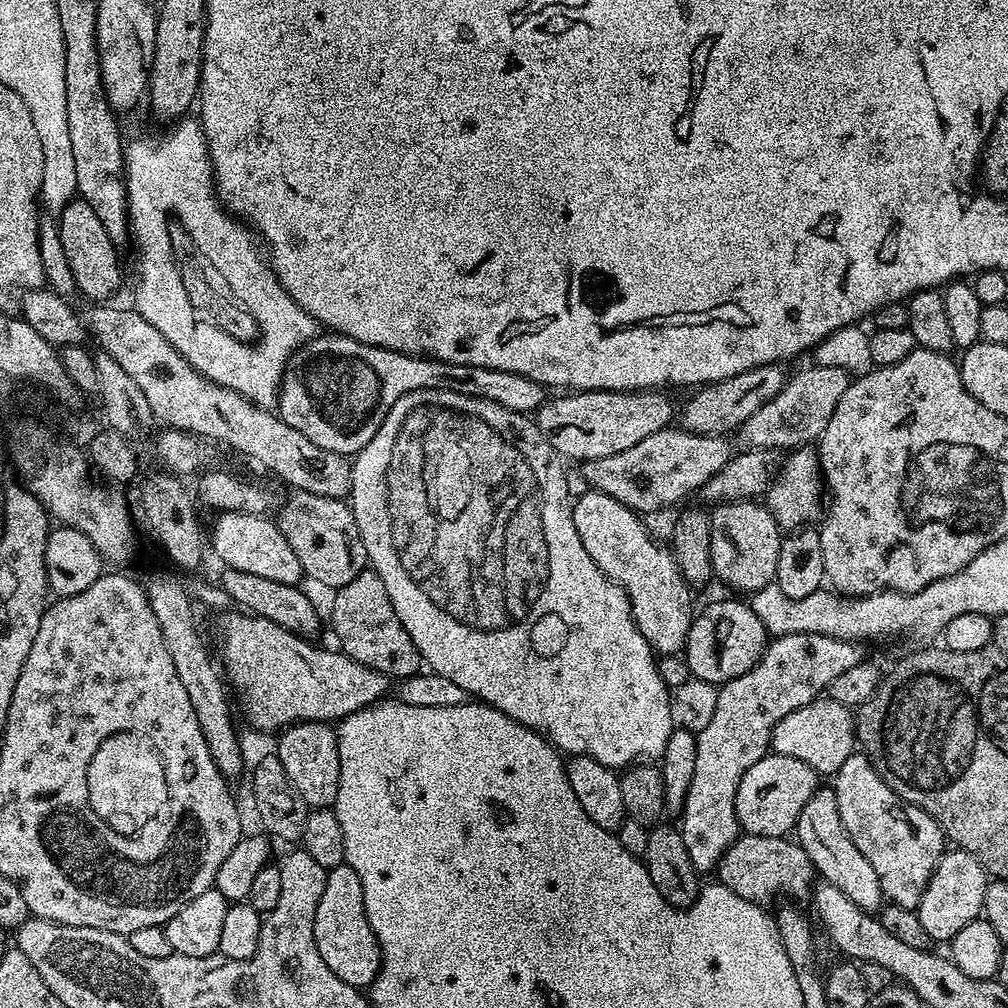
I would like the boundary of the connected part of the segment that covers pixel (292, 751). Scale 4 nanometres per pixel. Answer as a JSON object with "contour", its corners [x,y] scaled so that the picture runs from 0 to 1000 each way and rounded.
{"contour":[[[305,714],[289,718],[277,727],[278,739],[272,748],[284,764],[284,772],[294,781],[307,803],[329,802],[335,792],[337,753],[335,752],[335,726],[328,717],[319,714]]]}

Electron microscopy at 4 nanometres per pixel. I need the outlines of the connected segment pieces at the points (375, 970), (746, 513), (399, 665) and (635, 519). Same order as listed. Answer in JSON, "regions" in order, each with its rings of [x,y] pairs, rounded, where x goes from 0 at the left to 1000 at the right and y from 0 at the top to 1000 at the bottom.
{"regions":[[[[343,856],[324,862],[324,866],[323,883],[319,883],[315,903],[312,903],[312,935],[315,938],[315,946],[319,946],[319,954],[323,954],[323,958],[327,958],[327,962],[331,962],[331,966],[335,966],[339,974],[361,982],[373,972],[373,967],[377,964],[377,939],[363,911],[363,899],[359,895],[359,875]]],[[[749,495],[725,496],[705,505],[704,558],[709,574],[745,589],[767,578],[772,565],[776,525],[766,508]]],[[[362,565],[351,573],[351,577],[343,577],[343,581],[332,584],[329,595],[329,623],[333,626],[333,631],[337,634],[336,642],[347,653],[359,657],[361,661],[367,661],[386,673],[400,673],[402,671],[412,671],[418,666],[419,656],[417,646],[411,641],[407,629],[403,629],[403,621],[391,609],[391,601],[387,597],[387,589],[383,589],[383,581],[379,573],[368,565]]],[[[579,486],[575,493],[570,493],[567,513],[569,526],[573,526],[577,542],[581,542],[581,550],[589,554],[599,571],[623,590],[629,617],[648,648],[655,651],[678,648],[688,614],[688,587],[675,568],[668,545],[658,544],[653,537],[647,536],[642,522],[635,517],[638,515],[613,498],[613,494],[605,494],[605,490]]]]}

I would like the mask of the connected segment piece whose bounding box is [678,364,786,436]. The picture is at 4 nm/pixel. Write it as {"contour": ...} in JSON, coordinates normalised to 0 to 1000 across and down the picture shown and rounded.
{"contour":[[[761,361],[748,367],[736,367],[736,371],[728,371],[728,375],[716,375],[707,381],[691,384],[680,399],[679,406],[676,409],[674,406],[674,420],[680,429],[691,429],[697,433],[729,430],[738,422],[740,415],[752,407],[752,403],[764,399],[764,395],[778,385],[780,369],[776,366],[774,361]]]}

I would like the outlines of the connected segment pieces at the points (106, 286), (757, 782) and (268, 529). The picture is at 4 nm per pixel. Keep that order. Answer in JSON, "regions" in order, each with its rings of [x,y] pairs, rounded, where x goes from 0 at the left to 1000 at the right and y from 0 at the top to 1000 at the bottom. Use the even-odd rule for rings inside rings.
{"regions":[[[[74,197],[58,211],[56,224],[62,236],[62,252],[69,260],[69,268],[73,268],[75,289],[81,295],[88,294],[91,300],[107,300],[119,286],[119,254],[117,244],[105,232],[105,224],[101,224],[97,212],[93,212],[89,200]]],[[[763,748],[758,750],[732,776],[730,785],[730,814],[744,829],[781,830],[789,822],[796,800],[804,796],[812,781],[812,768],[792,752]]],[[[219,508],[213,513],[215,516],[210,520],[210,538],[208,534],[208,544],[214,547],[214,552],[219,556],[222,563],[231,563],[232,565],[244,565],[244,569],[257,569],[260,573],[272,573],[272,577],[284,577],[285,579],[297,580],[300,575],[298,559],[296,554],[292,554],[292,546],[288,546],[288,538],[284,538],[284,534],[280,530],[277,519],[273,515],[266,516],[265,511],[253,512],[252,510],[244,510],[243,508]]]]}

